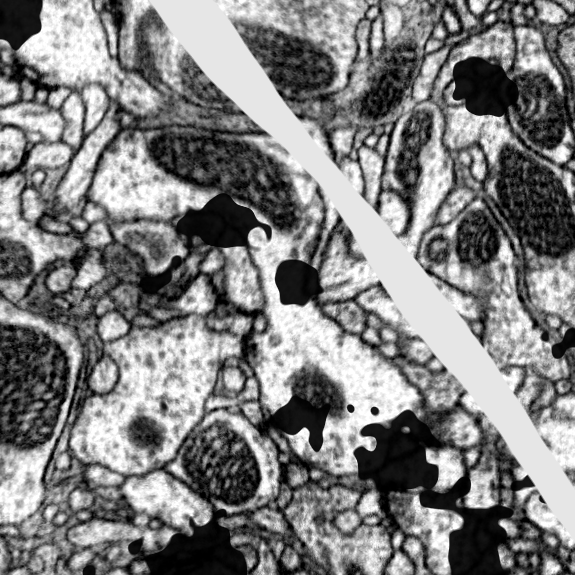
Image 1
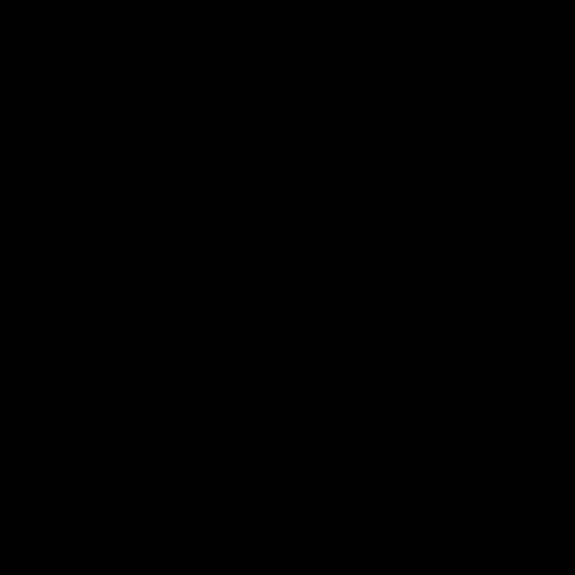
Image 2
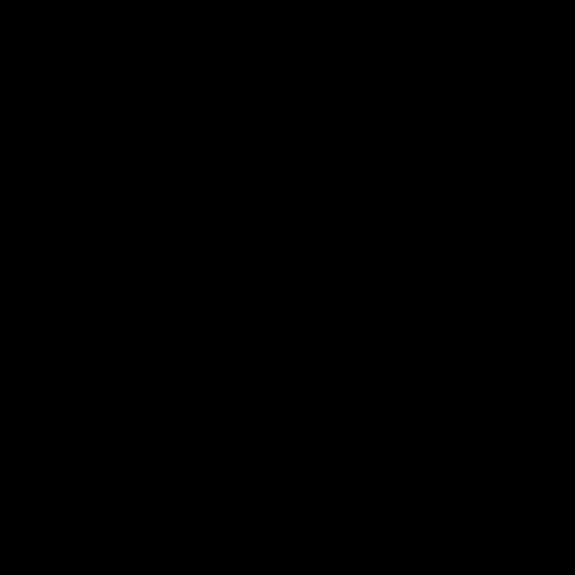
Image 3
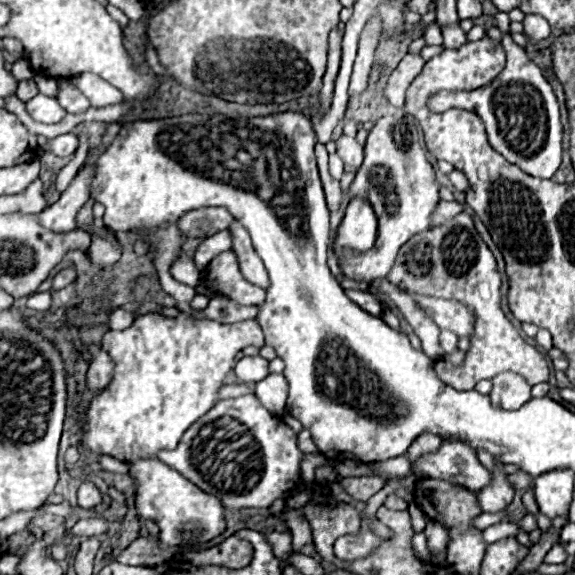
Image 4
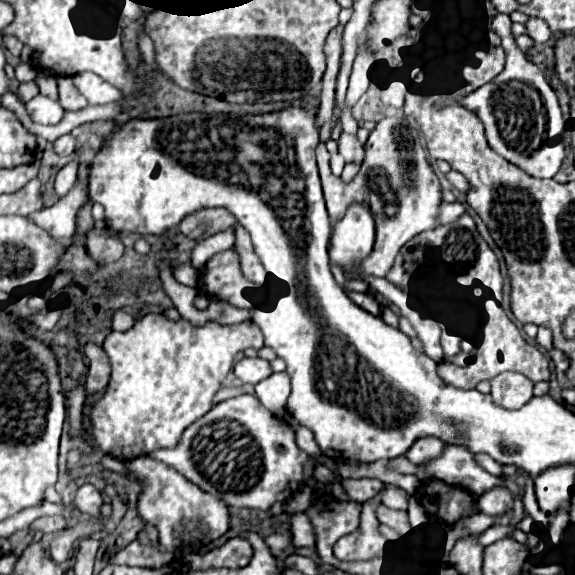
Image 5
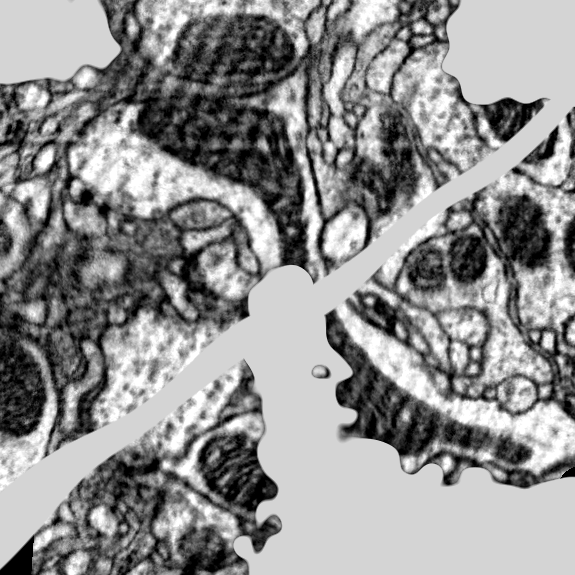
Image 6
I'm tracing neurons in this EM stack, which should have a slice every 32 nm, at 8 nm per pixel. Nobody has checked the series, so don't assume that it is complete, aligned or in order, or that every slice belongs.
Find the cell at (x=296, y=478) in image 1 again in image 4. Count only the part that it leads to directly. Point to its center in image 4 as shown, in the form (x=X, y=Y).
(x=310, y=462)

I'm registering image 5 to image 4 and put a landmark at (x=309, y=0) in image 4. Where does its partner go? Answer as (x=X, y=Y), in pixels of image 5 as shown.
(x=309, y=0)

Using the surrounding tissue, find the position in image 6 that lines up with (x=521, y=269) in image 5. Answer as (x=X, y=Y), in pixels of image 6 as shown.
(x=526, y=276)

